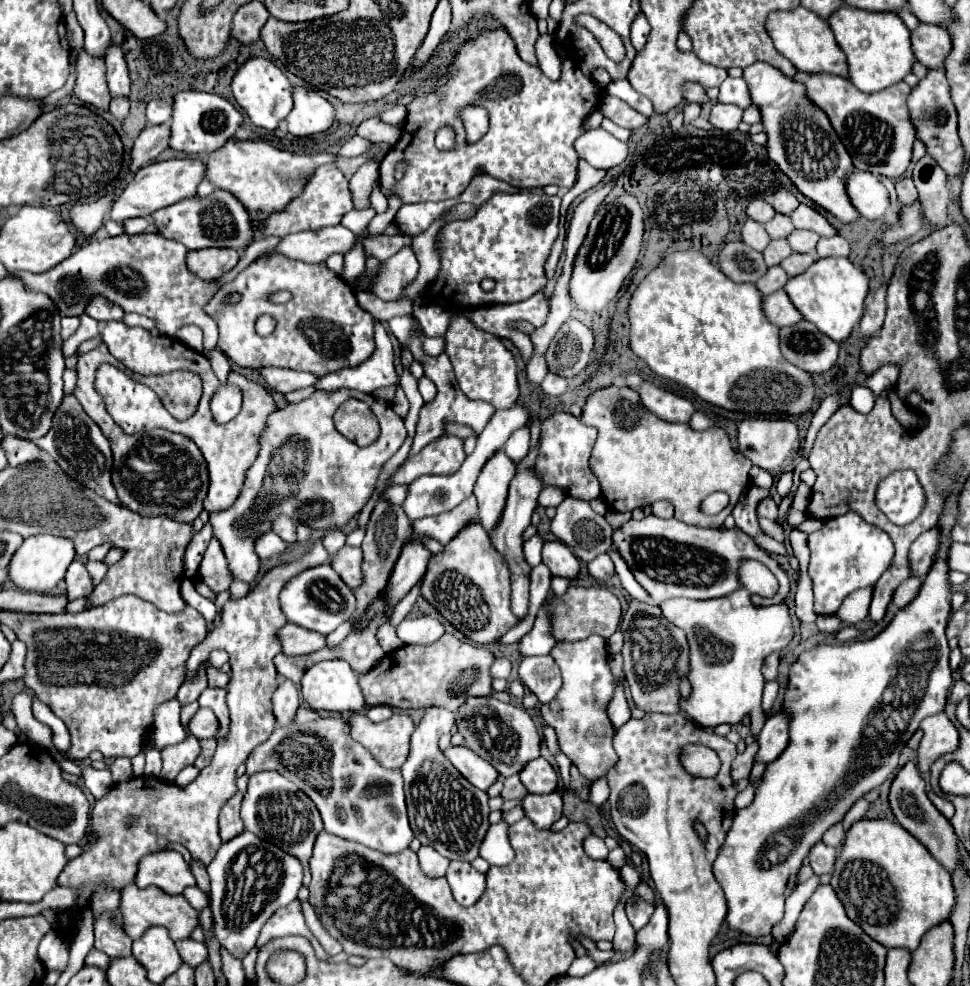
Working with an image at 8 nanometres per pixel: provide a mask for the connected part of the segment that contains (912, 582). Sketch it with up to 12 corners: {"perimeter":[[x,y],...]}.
{"perimeter":[[908,578],[892,596],[898,608],[904,608],[920,588],[922,580]]}

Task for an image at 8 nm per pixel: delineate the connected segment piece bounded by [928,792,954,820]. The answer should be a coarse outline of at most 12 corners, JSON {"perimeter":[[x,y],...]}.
{"perimeter":[[928,792],[928,798],[948,820],[954,816],[954,806],[944,796]]}

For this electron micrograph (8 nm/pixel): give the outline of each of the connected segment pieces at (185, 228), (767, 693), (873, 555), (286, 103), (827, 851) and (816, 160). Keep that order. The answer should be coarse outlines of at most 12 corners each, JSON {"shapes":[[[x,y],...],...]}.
{"shapes":[[[230,192],[152,214],[162,238],[188,250],[242,250],[248,210]],[[766,682],[762,710],[768,712],[778,696],[778,682]],[[854,512],[808,536],[814,612],[874,586],[890,536]],[[264,56],[236,70],[232,92],[252,124],[276,130],[292,84]],[[818,842],[810,850],[816,876],[832,872],[836,850]],[[744,70],[768,156],[840,222],[854,164],[804,86]]]}

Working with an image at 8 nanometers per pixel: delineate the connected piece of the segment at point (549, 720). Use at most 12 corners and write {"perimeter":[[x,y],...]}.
{"perimeter":[[606,640],[556,642],[564,684],[542,704],[588,780],[616,764]]}

